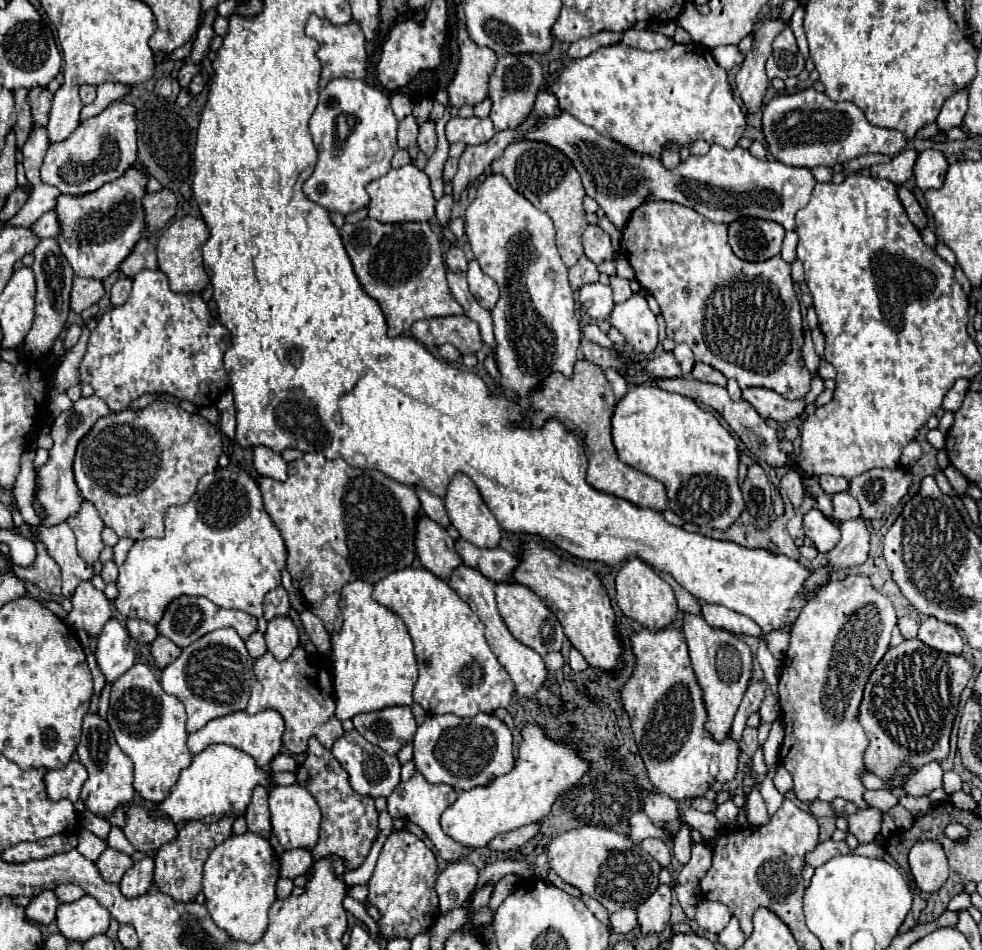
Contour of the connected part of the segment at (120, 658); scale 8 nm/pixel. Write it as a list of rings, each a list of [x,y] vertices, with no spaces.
[[[117,619],[107,621],[107,625],[103,627],[95,657],[101,671],[105,673],[105,679],[111,683],[135,665],[135,651],[131,647],[129,631]]]

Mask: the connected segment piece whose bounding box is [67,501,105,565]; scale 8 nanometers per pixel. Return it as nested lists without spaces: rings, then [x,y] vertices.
[[[83,501],[83,507],[79,511],[79,515],[67,519],[67,523],[71,525],[75,537],[77,537],[77,549],[79,549],[79,555],[87,561],[87,563],[95,563],[99,559],[99,553],[101,549],[105,547],[103,545],[103,539],[101,539],[101,531],[103,531],[103,521],[99,517],[99,513],[95,511],[93,503],[87,503]]]

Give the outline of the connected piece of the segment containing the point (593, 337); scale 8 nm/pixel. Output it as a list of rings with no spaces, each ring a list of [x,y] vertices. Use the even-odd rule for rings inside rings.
[[[585,323],[581,331],[583,331],[583,337],[587,337],[589,341],[593,341],[593,343],[597,343],[601,347],[611,347],[613,345],[611,339],[595,323]]]

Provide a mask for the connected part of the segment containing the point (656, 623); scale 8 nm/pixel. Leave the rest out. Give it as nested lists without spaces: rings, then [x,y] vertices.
[[[633,557],[629,559],[621,571],[615,577],[615,589],[617,589],[617,605],[623,611],[623,615],[639,621],[643,627],[657,631],[673,623],[677,617],[677,603],[673,597],[673,589],[659,577],[655,571],[641,559]]]

